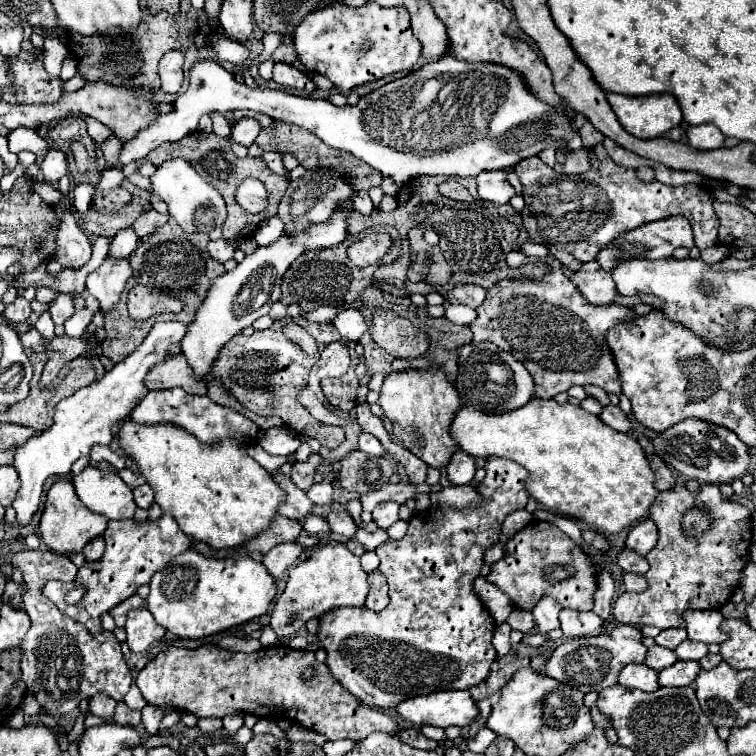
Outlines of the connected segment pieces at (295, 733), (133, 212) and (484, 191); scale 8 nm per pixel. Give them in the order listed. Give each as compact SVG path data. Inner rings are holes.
M293 723L285 734L287 739L292 742L313 742L320 747L327 742L324 735L313 731L308 731L308 729L300 727L298 723Z
M124 181L124 185L128 185L128 189L132 191L132 201L128 205L124 205L122 211L118 213L98 213L94 209L88 209L82 219L84 219L84 227L94 233L94 235L104 235L104 237L114 237L120 229L130 227L140 215L142 211L150 211L152 203L150 197L152 193L146 189L134 189L134 185L130 185L128 181Z
M482 171L478 175L478 195L492 203L508 203L508 199L516 193L514 187L506 181L506 171Z

